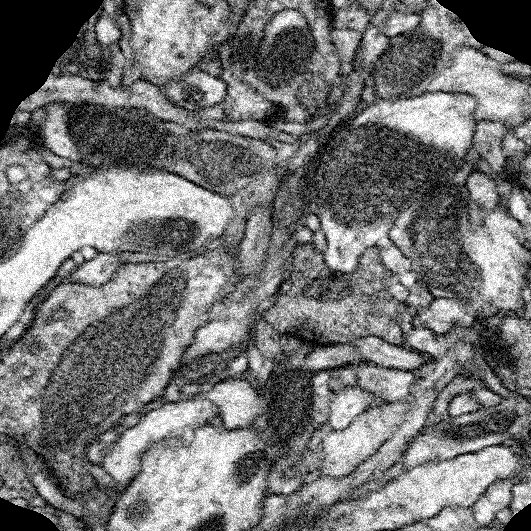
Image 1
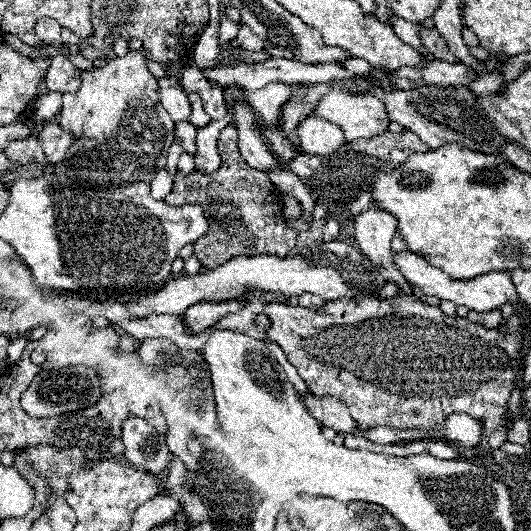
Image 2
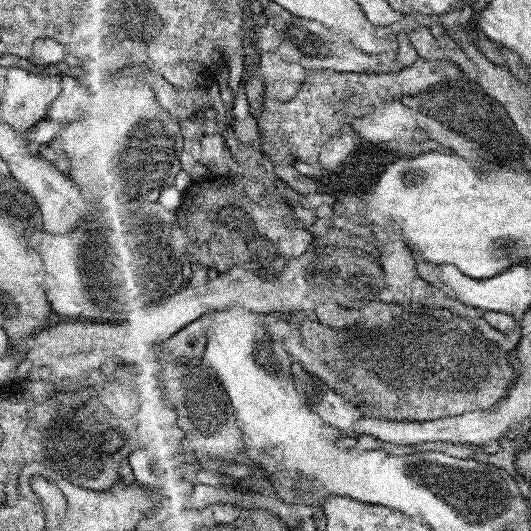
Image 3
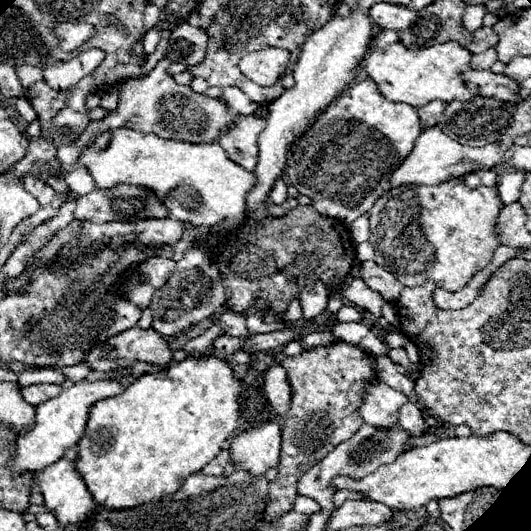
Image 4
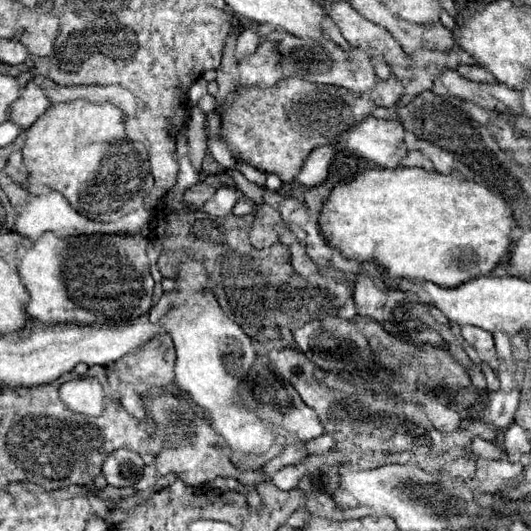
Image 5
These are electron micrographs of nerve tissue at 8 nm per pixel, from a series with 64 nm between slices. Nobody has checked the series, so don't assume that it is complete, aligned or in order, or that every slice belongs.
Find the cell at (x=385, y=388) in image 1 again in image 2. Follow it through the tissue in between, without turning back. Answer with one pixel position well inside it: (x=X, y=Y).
(x=268, y=103)

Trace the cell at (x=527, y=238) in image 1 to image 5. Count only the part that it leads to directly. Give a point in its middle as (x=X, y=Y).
(x=25, y=111)

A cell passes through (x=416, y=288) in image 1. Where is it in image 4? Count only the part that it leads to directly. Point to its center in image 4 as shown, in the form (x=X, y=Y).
(x=363, y=296)

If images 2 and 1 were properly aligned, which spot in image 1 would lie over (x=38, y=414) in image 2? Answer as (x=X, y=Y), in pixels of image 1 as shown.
(x=278, y=18)

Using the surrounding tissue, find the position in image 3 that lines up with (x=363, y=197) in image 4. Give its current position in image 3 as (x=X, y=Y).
(x=142, y=221)

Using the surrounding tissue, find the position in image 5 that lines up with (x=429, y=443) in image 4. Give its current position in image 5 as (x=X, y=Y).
(x=249, y=18)

